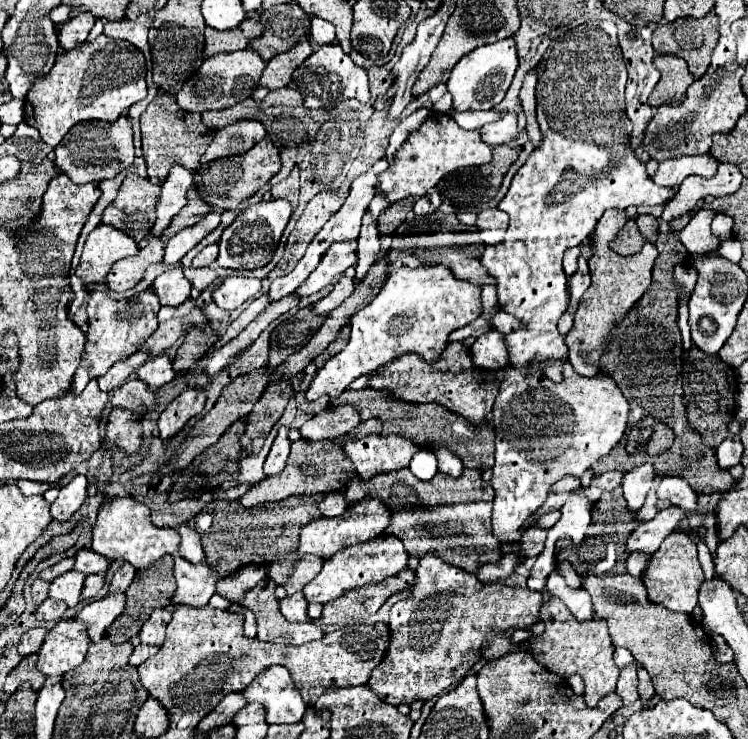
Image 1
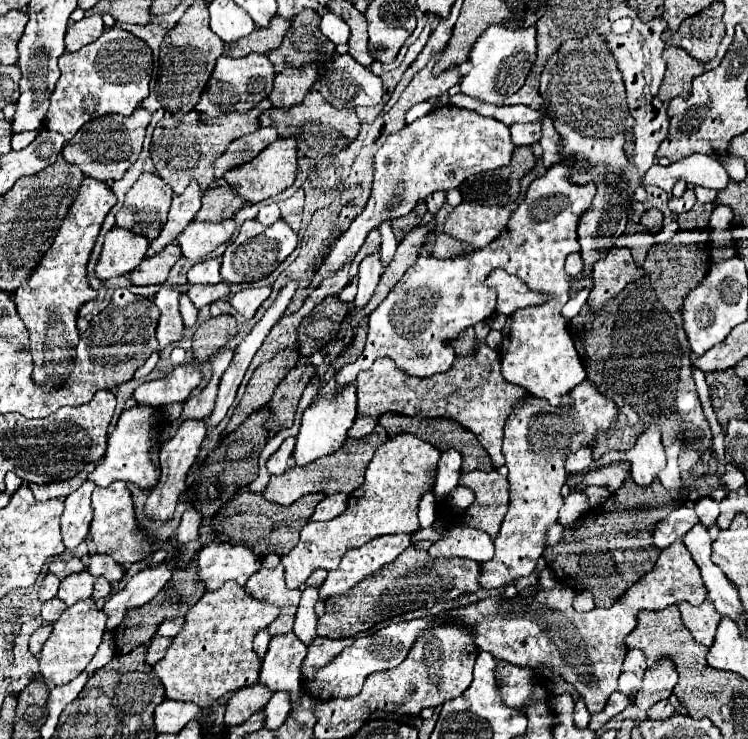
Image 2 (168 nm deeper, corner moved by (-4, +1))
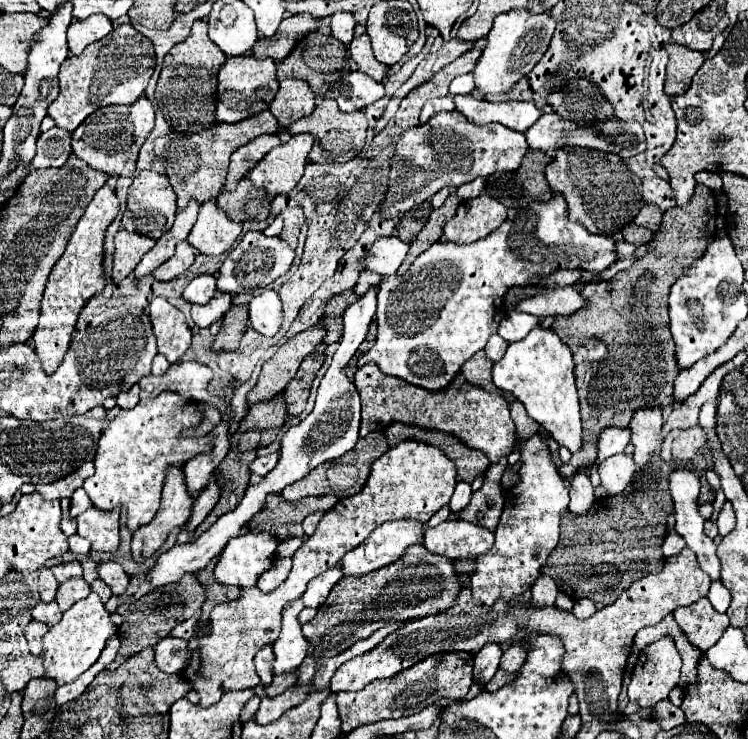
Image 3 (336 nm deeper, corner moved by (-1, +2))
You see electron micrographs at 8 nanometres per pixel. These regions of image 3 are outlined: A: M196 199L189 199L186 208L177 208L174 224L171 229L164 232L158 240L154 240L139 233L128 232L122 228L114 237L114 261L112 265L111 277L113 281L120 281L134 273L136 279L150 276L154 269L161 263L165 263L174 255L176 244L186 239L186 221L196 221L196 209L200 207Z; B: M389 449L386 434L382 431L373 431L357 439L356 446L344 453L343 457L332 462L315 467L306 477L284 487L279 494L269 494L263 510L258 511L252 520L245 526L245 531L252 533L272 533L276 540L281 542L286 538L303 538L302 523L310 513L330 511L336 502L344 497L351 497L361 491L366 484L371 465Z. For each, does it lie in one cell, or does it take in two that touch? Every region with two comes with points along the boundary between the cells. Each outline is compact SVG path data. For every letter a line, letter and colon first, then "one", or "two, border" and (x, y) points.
A: two, border (156, 240), (139, 260), (133, 272)
B: two, border (279, 494), (293, 501), (303, 496), (331, 493), (338, 500)

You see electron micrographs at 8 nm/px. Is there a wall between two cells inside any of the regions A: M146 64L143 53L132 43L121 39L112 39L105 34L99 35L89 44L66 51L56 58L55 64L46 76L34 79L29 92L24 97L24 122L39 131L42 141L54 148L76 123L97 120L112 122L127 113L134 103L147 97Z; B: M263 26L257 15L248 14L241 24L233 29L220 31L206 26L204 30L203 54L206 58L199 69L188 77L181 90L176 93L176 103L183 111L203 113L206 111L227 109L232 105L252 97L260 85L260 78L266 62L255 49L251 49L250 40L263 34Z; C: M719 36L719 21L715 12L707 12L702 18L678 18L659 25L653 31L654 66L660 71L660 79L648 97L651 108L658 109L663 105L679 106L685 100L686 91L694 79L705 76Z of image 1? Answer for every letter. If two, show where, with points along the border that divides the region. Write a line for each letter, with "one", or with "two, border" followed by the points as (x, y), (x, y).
A: one
B: two, border (249, 46), (227, 52), (206, 57)
C: two, border (655, 55), (672, 54), (680, 56), (686, 62), (688, 70), (694, 78)

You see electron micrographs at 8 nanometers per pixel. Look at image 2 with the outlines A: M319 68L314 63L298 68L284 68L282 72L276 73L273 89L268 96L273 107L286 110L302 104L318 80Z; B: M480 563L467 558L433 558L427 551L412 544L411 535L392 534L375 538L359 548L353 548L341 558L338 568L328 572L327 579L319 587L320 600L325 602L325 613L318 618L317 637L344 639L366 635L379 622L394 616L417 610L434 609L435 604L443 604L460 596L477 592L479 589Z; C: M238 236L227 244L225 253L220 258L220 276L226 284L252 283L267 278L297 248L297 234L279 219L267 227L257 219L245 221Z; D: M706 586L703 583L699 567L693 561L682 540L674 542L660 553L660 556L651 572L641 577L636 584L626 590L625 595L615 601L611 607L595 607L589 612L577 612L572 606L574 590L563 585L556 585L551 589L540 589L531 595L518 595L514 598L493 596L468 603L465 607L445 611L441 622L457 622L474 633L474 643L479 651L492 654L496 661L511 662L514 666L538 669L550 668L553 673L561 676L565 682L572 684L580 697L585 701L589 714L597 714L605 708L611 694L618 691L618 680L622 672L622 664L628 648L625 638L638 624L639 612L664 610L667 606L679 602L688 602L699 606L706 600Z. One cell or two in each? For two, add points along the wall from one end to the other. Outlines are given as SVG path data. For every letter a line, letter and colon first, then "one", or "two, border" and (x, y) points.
A: one
B: two, border (411, 542), (389, 563), (372, 574), (367, 575), (347, 591), (328, 596), (324, 601)
C: one
D: one

